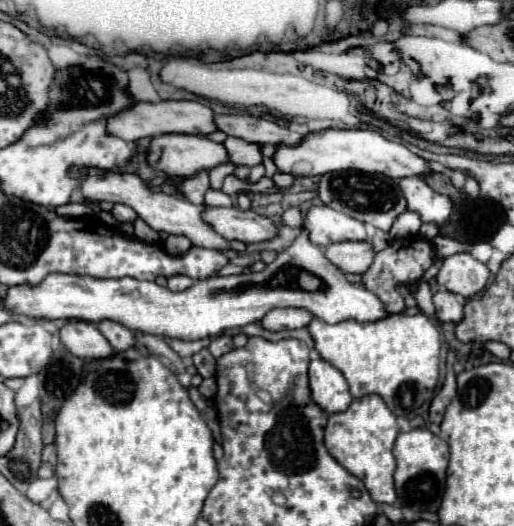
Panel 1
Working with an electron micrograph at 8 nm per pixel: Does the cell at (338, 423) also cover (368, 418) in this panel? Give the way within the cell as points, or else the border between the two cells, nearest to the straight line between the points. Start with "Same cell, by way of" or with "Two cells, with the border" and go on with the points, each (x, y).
Same cell, by way of (352, 423)

